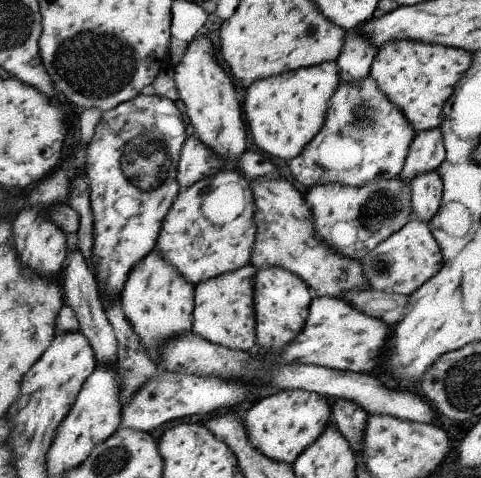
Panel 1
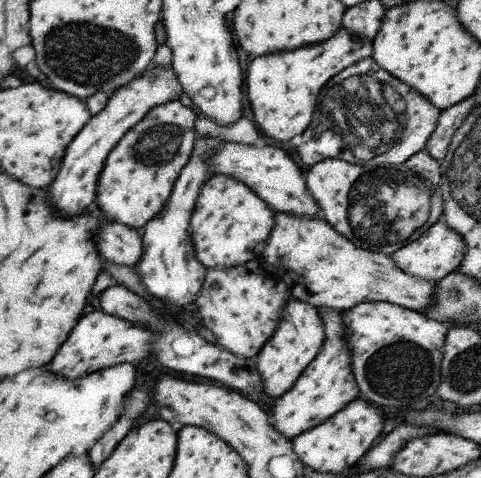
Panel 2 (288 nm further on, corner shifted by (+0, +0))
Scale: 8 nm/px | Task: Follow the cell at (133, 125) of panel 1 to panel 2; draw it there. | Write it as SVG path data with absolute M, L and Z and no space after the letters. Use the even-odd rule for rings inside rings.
M175 100L151 110L137 126L133 126L119 140L119 144L111 150L105 162L103 172L99 176L99 184L97 184L97 202L99 202L97 206L105 214L105 220L121 222L133 228L143 228L151 218L155 218L165 208L173 192L173 184L177 182L181 170L189 162L197 140L201 140L201 132L197 132L197 118L199 118L199 110L195 106L185 108L179 100Z

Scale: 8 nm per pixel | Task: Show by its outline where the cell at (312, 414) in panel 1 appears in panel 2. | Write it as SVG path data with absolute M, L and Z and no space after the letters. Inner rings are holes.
M319 310L319 316L325 326L325 344L321 352L317 352L317 358L303 370L301 378L295 382L295 386L275 400L273 404L273 420L277 432L281 432L285 438L293 440L301 436L303 432L309 432L323 420L329 420L335 416L335 412L341 412L347 404L353 402L357 396L357 380L353 374L353 360L351 360L351 350L345 344L345 334L347 328L341 324L341 316L335 310Z

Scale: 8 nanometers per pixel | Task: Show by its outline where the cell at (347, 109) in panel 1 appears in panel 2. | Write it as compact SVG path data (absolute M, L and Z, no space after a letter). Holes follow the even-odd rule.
M365 58L325 84L325 92L321 90L317 98L313 122L299 138L293 138L291 144L299 160L309 168L329 158L371 166L377 166L377 162L385 162L385 166L405 164L411 156L425 150L429 136L437 128L439 116L441 110L423 94L391 76L373 58Z

